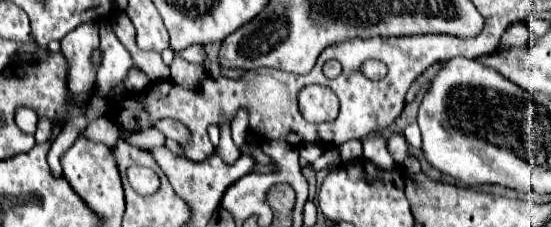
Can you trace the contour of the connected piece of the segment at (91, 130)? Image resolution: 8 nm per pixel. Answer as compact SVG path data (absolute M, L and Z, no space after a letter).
M100 117L98 121L88 125L88 129L84 131L84 137L94 137L94 141L104 141L106 145L112 147L120 134L118 128L113 125L108 117Z

